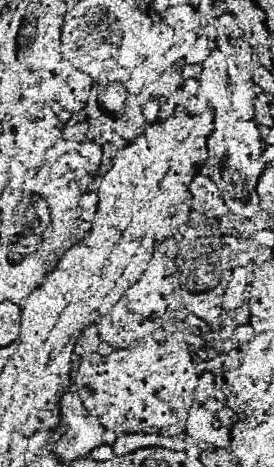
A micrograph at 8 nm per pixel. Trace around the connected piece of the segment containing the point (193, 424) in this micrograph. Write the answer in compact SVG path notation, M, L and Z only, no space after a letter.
M196 403L190 411L186 433L192 439L196 439L200 443L206 443L206 445L212 445L212 447L230 447L230 433L224 427L216 429L212 425L210 417L204 413L200 403Z

